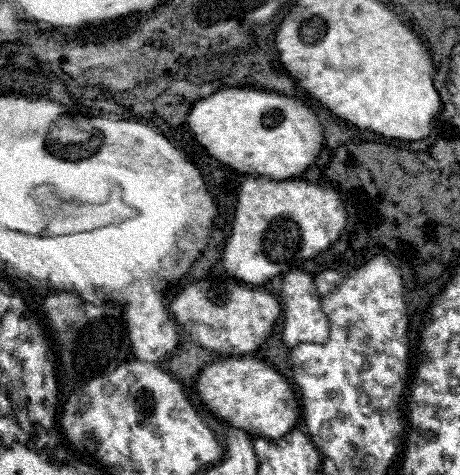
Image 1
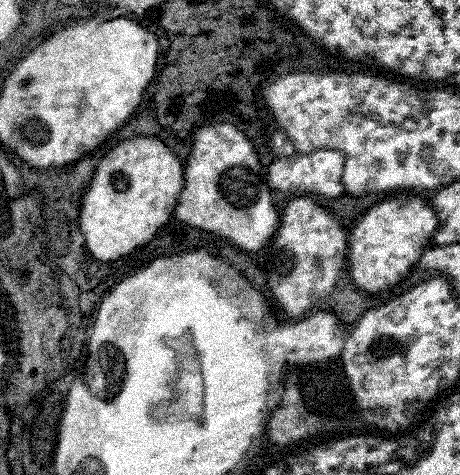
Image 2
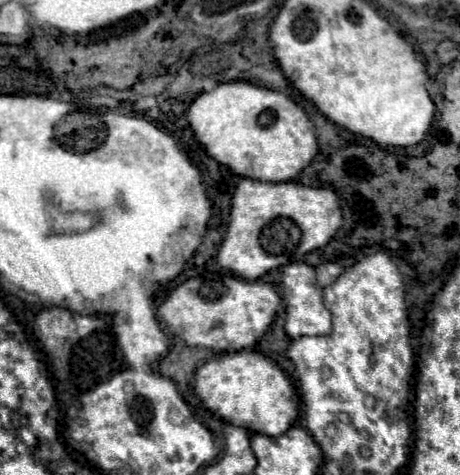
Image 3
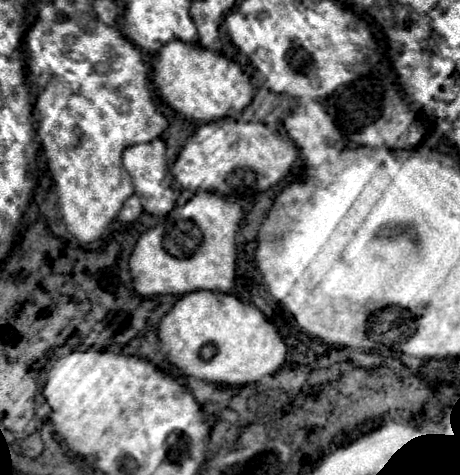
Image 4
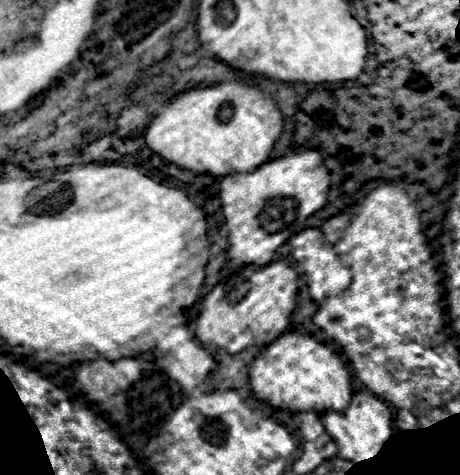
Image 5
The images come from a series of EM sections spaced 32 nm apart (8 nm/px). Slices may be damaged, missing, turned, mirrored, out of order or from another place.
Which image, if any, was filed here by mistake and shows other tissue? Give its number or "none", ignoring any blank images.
none

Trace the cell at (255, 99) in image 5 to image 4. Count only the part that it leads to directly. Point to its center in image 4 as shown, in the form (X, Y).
(213, 336)

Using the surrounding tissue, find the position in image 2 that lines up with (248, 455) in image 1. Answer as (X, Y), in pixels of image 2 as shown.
(450, 251)

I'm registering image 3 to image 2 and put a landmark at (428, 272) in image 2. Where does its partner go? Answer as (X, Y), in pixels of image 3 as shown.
(222, 437)

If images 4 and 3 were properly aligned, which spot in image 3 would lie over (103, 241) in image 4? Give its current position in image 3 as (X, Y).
(363, 250)

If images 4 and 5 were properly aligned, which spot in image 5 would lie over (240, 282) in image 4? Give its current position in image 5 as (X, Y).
(213, 191)

